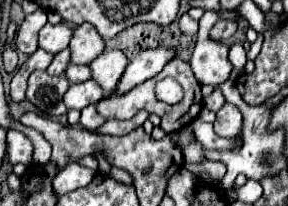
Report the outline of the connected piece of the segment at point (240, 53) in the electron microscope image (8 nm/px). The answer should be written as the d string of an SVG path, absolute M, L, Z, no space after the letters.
M238 42L230 47L228 58L233 68L244 69L247 62L247 52L243 47L243 42Z

